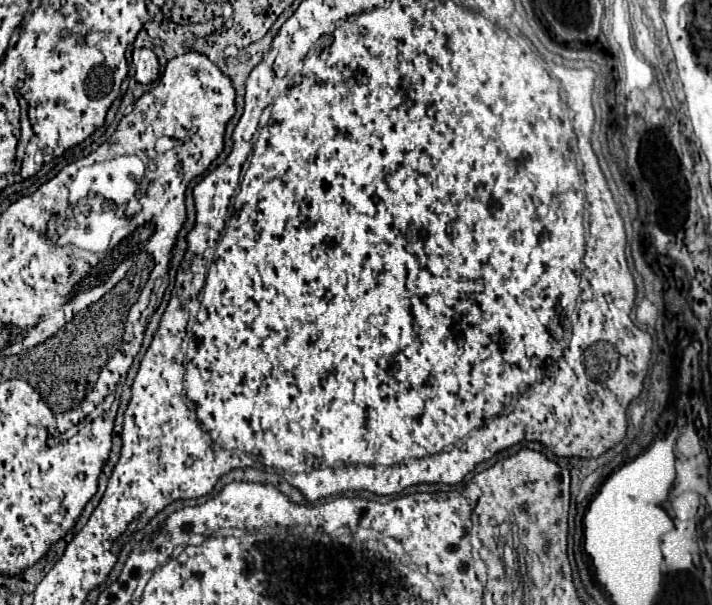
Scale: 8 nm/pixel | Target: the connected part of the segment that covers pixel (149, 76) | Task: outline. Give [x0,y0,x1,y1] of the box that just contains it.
[134,49,160,83]

